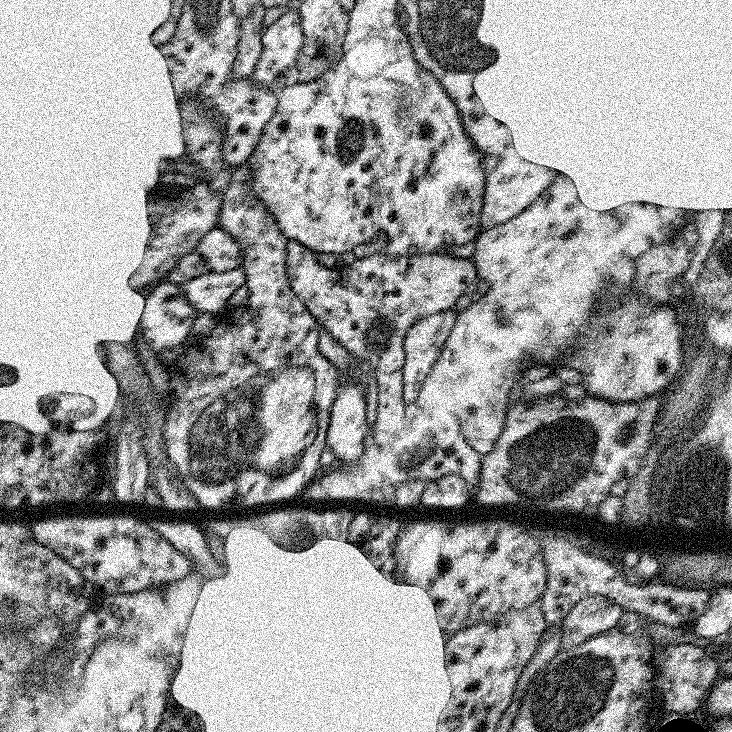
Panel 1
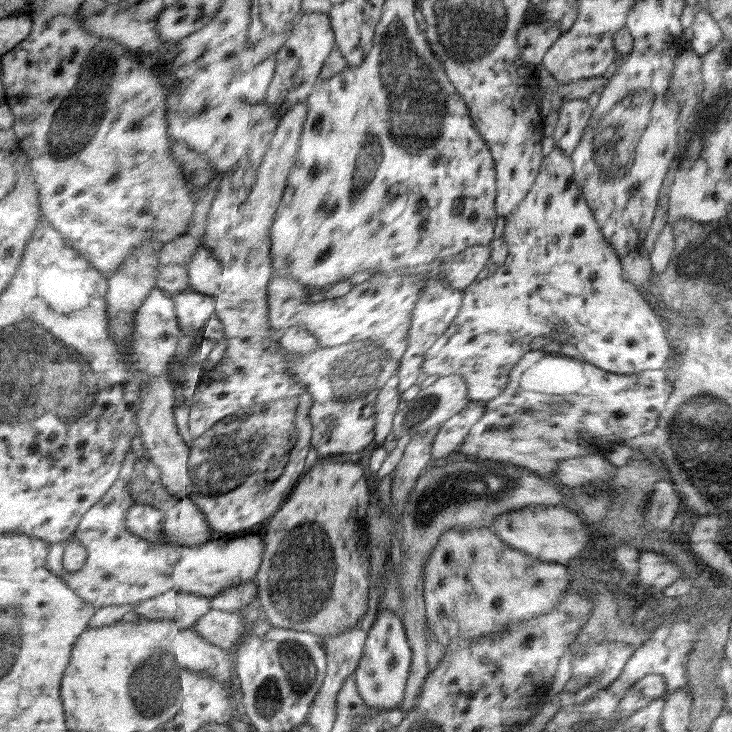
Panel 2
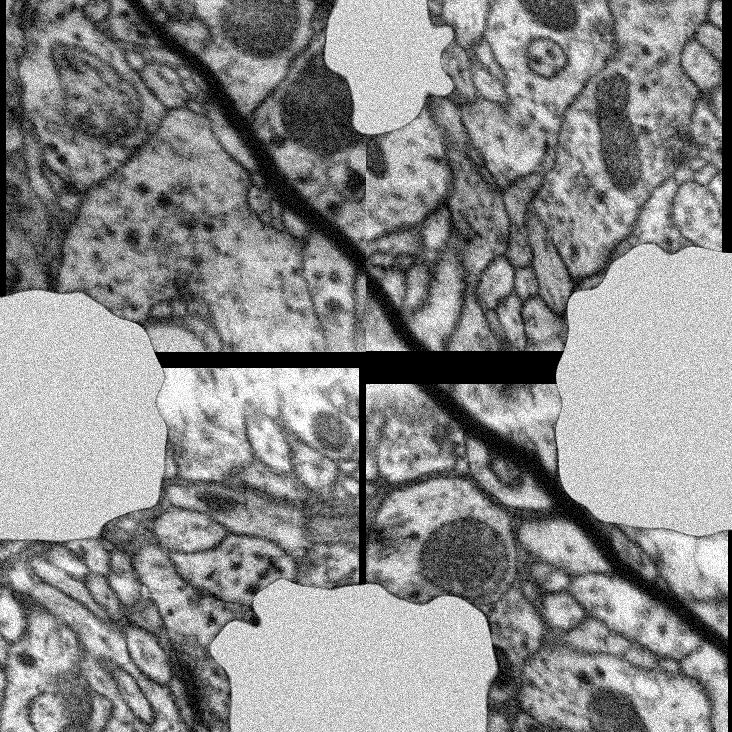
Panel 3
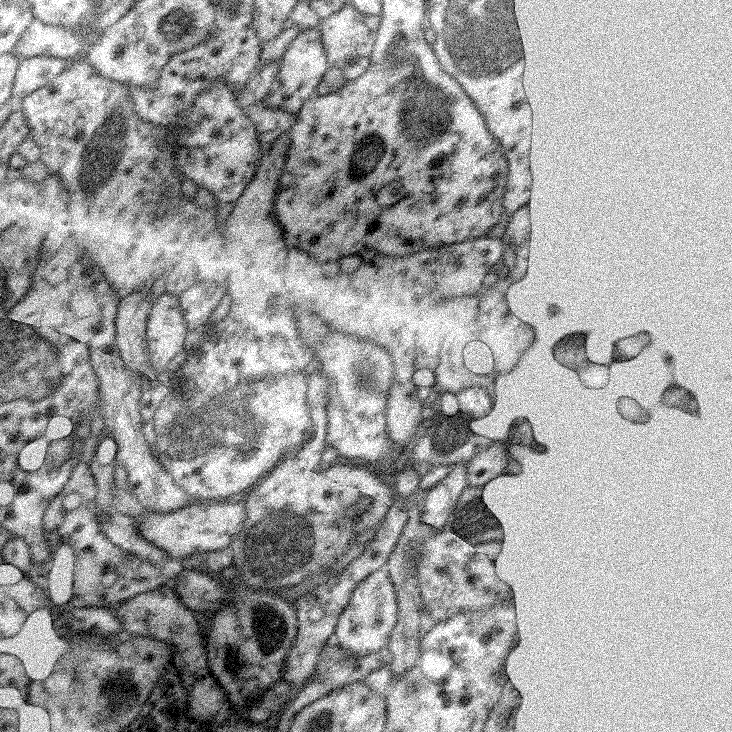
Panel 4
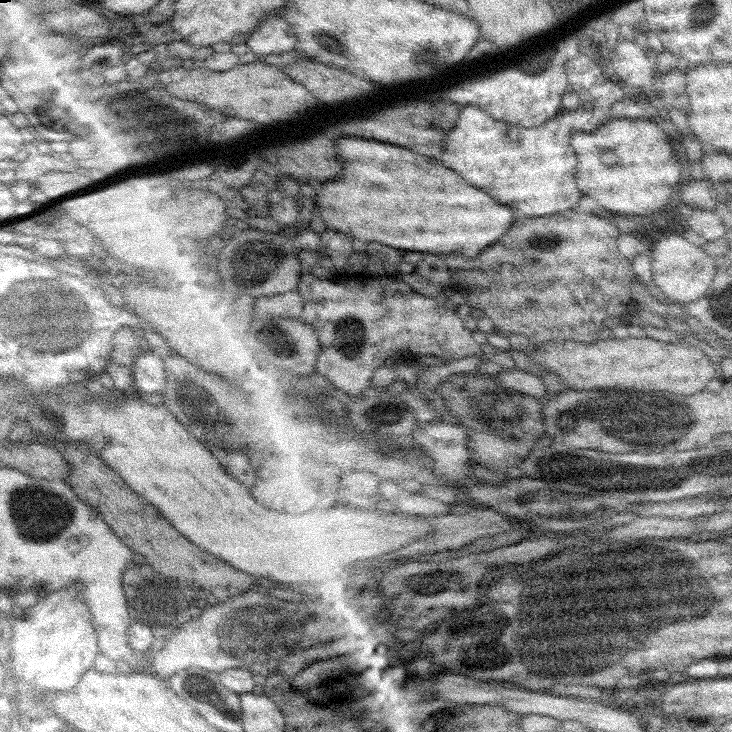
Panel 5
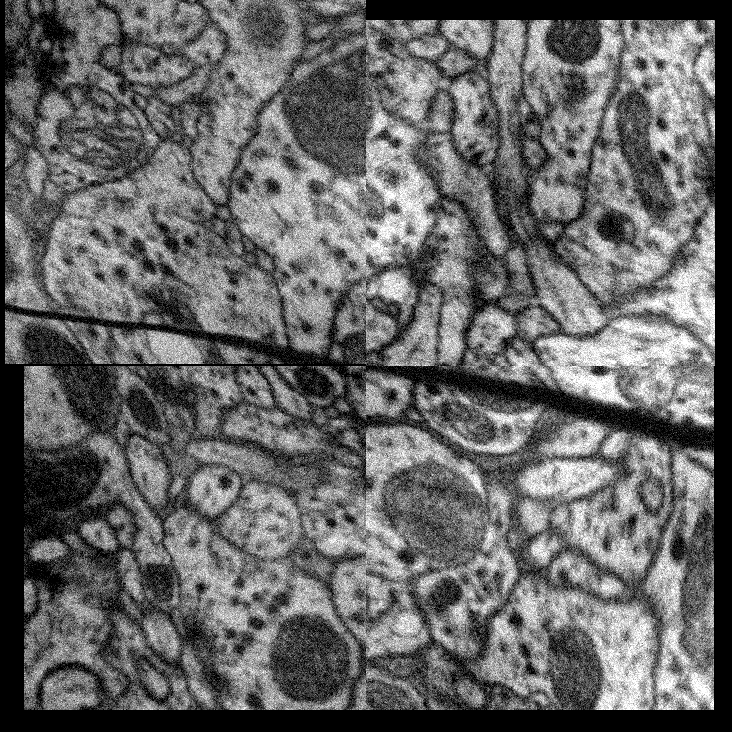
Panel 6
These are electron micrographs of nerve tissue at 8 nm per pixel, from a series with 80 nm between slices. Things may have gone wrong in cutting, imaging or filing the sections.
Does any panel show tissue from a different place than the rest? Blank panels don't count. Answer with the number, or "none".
5

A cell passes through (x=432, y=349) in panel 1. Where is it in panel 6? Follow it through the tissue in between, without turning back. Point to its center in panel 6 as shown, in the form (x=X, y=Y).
(x=348, y=116)

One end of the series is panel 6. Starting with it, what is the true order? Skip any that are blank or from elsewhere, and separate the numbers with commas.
6, 3, 2, 4, 1

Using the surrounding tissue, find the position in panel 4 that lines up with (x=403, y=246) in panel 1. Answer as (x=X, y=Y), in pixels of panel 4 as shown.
(x=422, y=235)

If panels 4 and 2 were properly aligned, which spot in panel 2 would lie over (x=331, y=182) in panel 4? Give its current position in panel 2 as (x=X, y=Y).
(x=335, y=195)

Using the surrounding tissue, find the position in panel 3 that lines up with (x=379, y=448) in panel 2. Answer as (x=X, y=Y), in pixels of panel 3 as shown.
(x=371, y=482)

